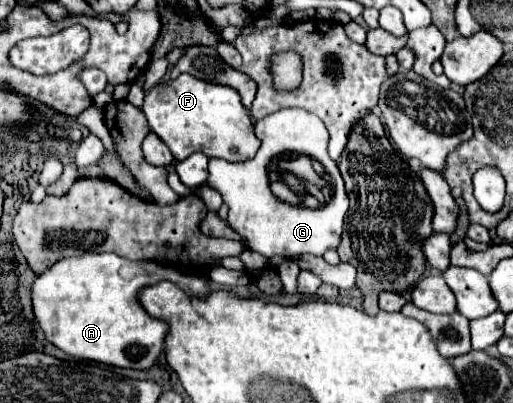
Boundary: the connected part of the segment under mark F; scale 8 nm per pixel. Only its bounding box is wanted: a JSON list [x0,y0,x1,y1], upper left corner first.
[142,73,260,167]

